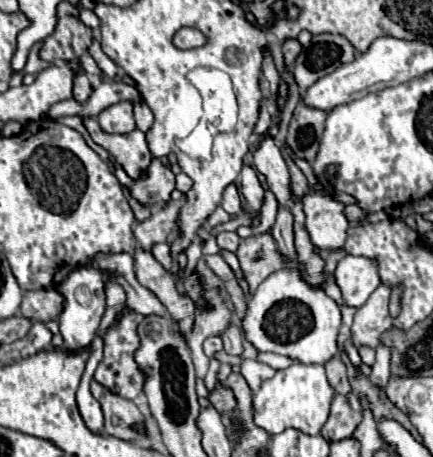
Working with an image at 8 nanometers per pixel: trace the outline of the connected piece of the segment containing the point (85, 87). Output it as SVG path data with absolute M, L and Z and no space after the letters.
M84 71L74 73L74 99L76 101L86 101L90 97L90 81Z

